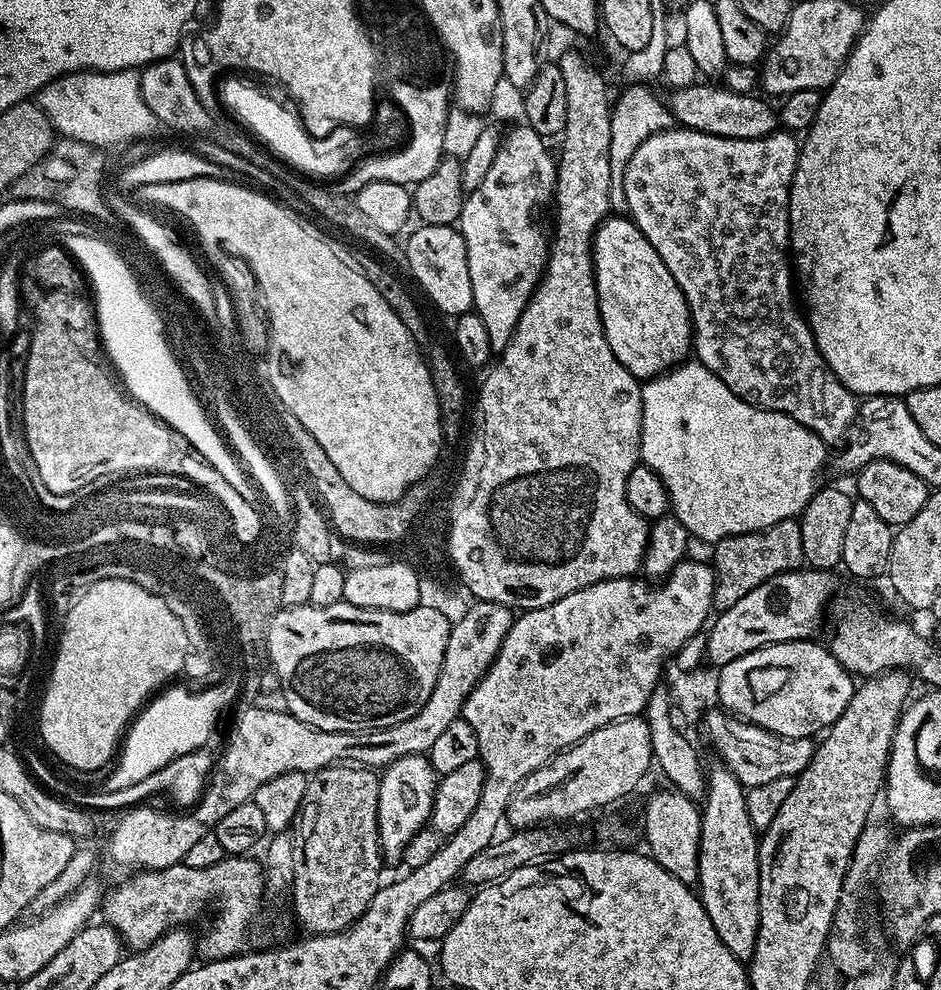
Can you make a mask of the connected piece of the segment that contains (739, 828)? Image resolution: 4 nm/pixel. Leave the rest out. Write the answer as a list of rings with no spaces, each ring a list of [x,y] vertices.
[[[715,766],[706,772],[706,787],[702,793],[700,808],[700,853],[698,854],[698,895],[714,930],[718,930],[718,938],[734,954],[737,962],[751,961],[754,946],[758,942],[758,926],[760,925],[760,882],[759,882],[759,850],[757,848],[758,833],[752,827],[750,816],[746,810],[746,791],[744,785],[734,778],[728,768]]]

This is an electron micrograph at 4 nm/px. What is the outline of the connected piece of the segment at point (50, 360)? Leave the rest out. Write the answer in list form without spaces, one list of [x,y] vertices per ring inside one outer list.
[[[49,288],[41,291],[35,300],[40,304],[40,313],[34,317],[36,325],[30,328],[31,340],[27,344],[27,355],[25,356],[24,439],[28,442],[30,463],[35,472],[44,472],[44,480],[48,480],[48,488],[56,488],[57,491],[65,494],[72,485],[77,485],[84,480],[92,480],[92,476],[100,476],[100,472],[119,468],[164,468],[166,470],[185,468],[187,472],[197,471],[198,464],[195,459],[184,461],[187,456],[190,456],[190,449],[182,436],[172,436],[172,432],[168,432],[168,428],[160,428],[160,424],[156,424],[156,420],[152,420],[152,416],[148,416],[148,412],[140,412],[140,408],[136,408],[136,404],[128,404],[128,400],[124,400],[124,396],[120,396],[120,392],[116,392],[116,388],[112,388],[114,378],[110,378],[108,372],[104,372],[104,360],[100,360],[100,351],[96,349],[96,344],[101,339],[100,329],[94,323],[90,315],[90,307],[86,306],[82,294],[79,292],[77,296],[64,296],[64,292],[55,292],[54,289]]]

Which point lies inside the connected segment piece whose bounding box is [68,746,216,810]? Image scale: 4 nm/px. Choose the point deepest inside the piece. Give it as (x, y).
(183, 779)

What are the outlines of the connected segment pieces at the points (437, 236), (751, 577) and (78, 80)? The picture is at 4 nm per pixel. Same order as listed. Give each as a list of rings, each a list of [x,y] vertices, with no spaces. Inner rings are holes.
[[[420,224],[414,228],[407,233],[408,245],[404,248],[404,256],[408,259],[408,268],[412,271],[413,278],[420,283],[421,290],[432,299],[433,306],[438,311],[445,312],[449,318],[473,311],[470,266],[466,266],[466,242],[459,227],[451,224]]]
[[[795,519],[783,520],[774,526],[763,528],[761,532],[747,532],[737,536],[727,536],[726,539],[718,541],[711,552],[710,563],[716,577],[712,594],[712,606],[717,613],[730,610],[730,606],[734,606],[734,602],[738,602],[738,598],[750,594],[750,590],[754,590],[754,586],[766,582],[766,578],[774,578],[783,572],[797,571],[804,564],[800,526]]]
[[[135,68],[117,72],[71,72],[41,88],[38,103],[44,117],[63,139],[111,148],[144,140],[158,128],[156,115],[146,106],[140,89],[140,72]]]

